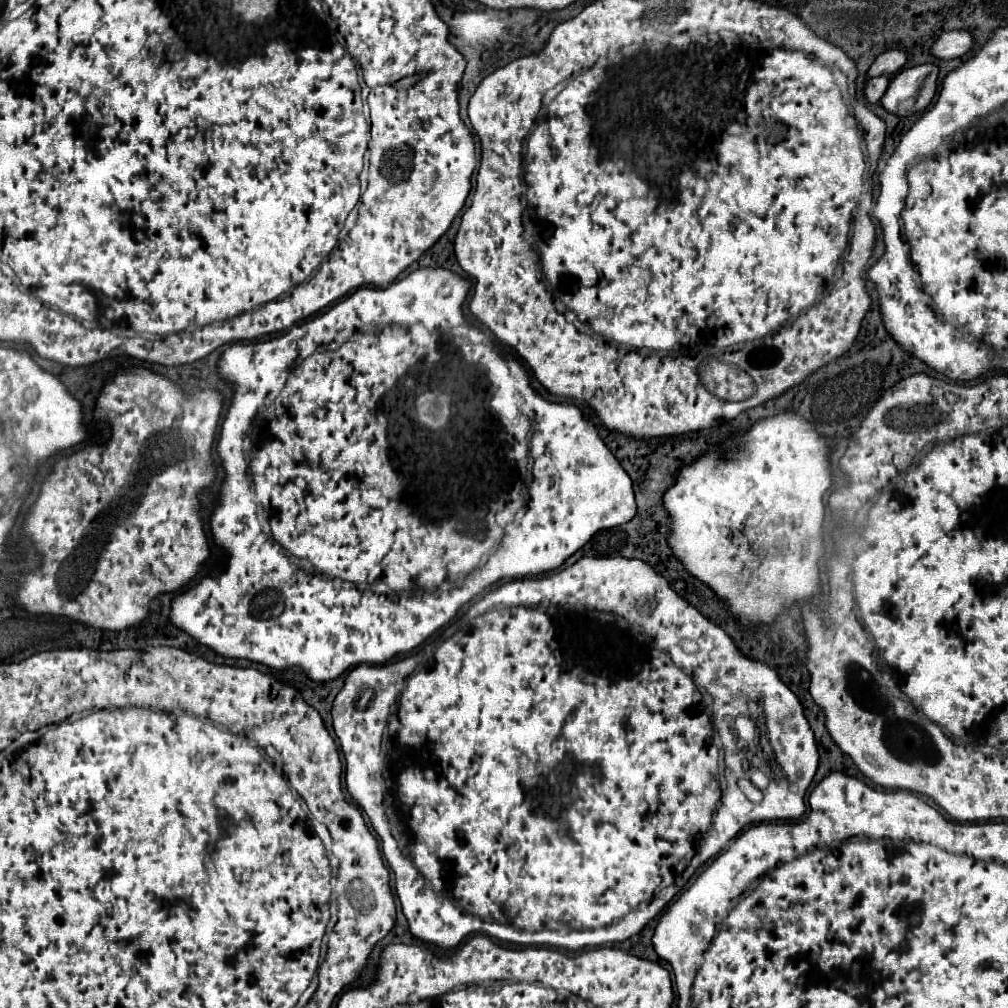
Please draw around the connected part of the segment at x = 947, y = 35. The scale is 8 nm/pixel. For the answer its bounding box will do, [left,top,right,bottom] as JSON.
[929,30,973,60]

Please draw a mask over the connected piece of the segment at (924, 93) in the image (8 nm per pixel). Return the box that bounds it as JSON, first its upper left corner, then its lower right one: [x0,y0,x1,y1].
[879,64,939,116]

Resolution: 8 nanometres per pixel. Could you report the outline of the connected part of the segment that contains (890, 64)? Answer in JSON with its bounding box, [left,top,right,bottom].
[867,50,907,78]

